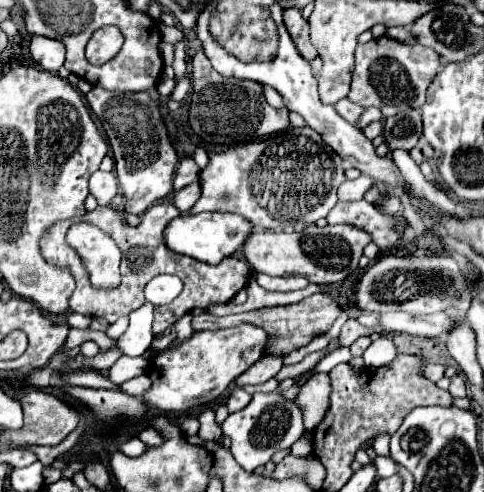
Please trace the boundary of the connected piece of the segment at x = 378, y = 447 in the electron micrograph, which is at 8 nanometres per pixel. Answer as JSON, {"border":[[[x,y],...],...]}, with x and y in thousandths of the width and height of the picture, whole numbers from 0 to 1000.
{"border":[[[793,882],[793,886],[781,886],[773,898],[769,898],[769,911],[781,927],[806,927],[806,915],[802,915],[802,898],[806,898],[806,886]]]}

